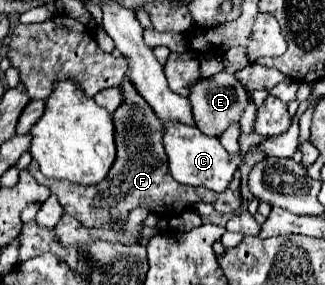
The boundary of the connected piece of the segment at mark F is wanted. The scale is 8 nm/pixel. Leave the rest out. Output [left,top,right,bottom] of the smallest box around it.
[35,77,222,227]

